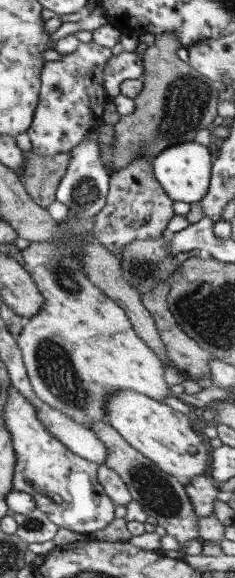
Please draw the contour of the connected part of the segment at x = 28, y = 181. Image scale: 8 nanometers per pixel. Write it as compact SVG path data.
M30 150L25 155L26 164L18 175L28 195L41 208L47 209L56 201L56 190L70 160L69 152L45 157Z

